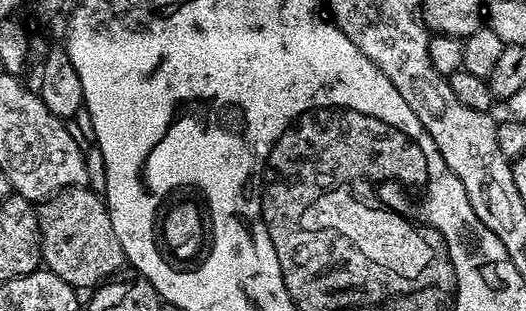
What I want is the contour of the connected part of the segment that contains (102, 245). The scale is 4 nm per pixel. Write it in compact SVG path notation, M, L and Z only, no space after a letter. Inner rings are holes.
M90 188L60 190L58 194L48 198L46 202L38 207L37 217L39 220L42 265L57 276L61 276L61 280L65 280L70 286L76 288L82 288L82 286L98 287L104 280L118 275L122 271L119 269L125 266L123 249L113 232L107 203L94 190Z

